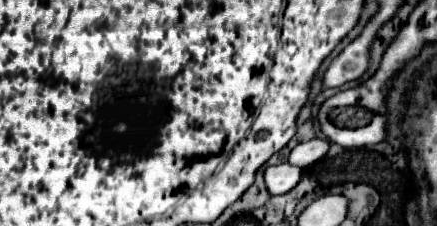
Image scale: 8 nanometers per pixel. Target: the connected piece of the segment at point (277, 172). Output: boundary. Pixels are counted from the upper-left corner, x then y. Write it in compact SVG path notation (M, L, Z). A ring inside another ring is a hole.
M277 164L277 166L267 166L265 174L265 186L269 194L285 194L289 192L301 178L301 168L291 166L291 164Z

